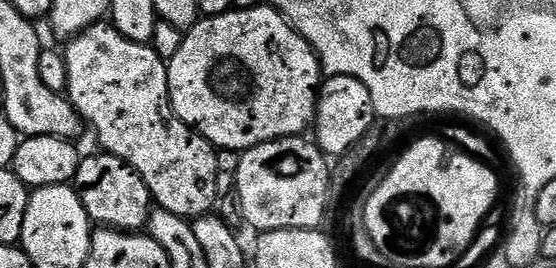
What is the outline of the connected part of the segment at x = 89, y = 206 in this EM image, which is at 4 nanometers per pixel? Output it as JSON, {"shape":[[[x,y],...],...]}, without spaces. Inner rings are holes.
{"shape":[[[97,152],[81,159],[74,173],[73,187],[80,196],[80,204],[88,212],[91,223],[102,228],[123,232],[138,232],[147,225],[152,208],[150,190],[142,177],[127,162],[114,154]]]}

